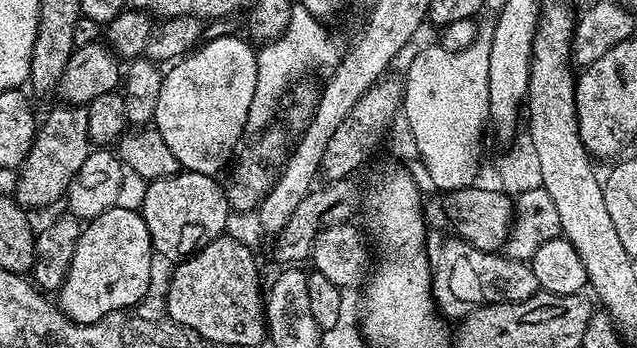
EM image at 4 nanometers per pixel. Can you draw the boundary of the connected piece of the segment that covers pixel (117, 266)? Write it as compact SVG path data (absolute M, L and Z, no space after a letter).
M122 205L109 206L107 210L100 212L100 216L89 219L81 227L66 278L56 294L56 302L62 314L73 323L81 326L91 325L110 314L117 314L119 310L125 310L127 306L137 306L147 297L146 289L150 286L150 258L152 259L148 228L137 209L129 210Z

